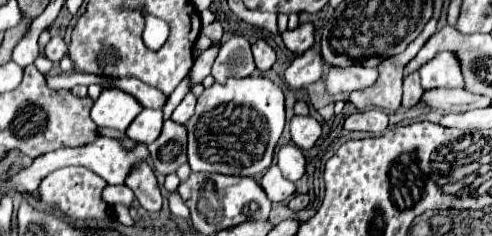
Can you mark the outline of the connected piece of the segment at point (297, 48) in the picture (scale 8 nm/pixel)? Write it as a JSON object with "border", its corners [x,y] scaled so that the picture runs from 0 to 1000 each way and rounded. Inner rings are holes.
{"border":[[[632,89],[612,97],[600,123],[575,131],[571,157],[575,157],[575,182],[583,191],[583,208],[591,208],[591,216],[612,233],[616,216],[624,216],[640,182],[640,106]]]}

